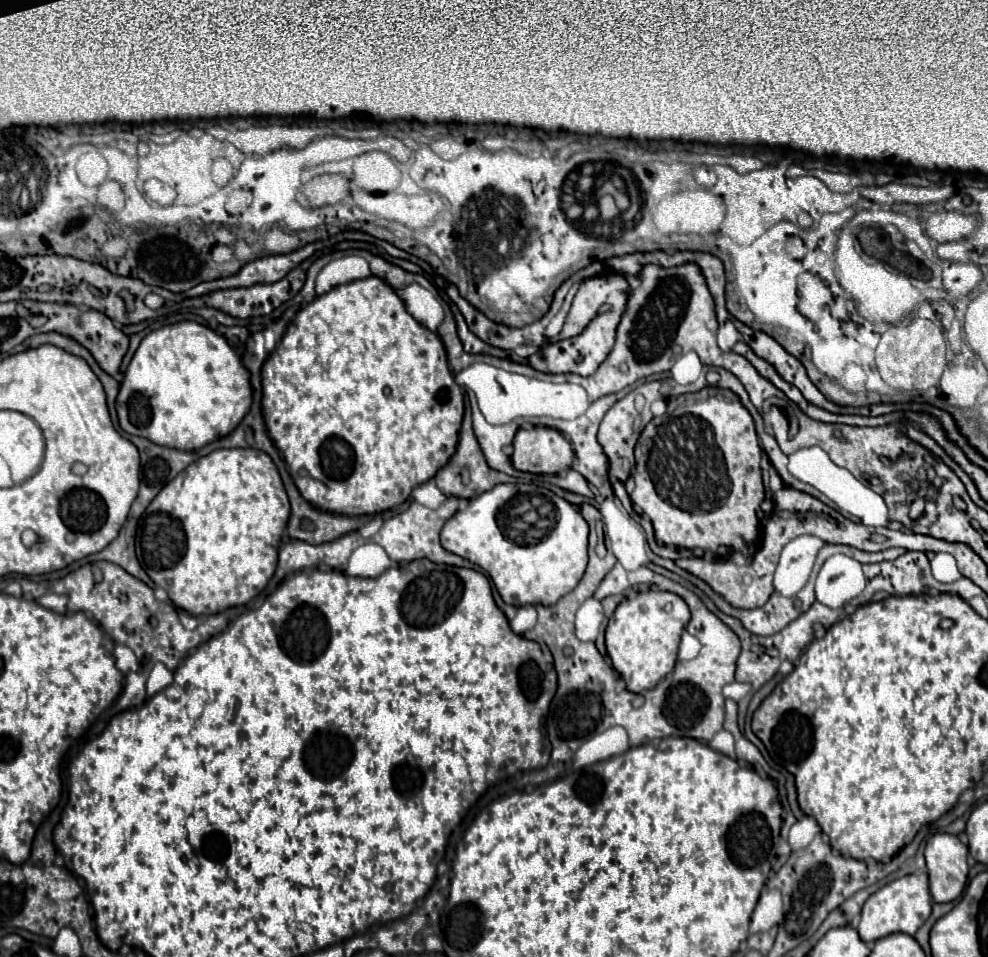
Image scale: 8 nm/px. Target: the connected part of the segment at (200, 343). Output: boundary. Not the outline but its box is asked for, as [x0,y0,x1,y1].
[116,321,252,451]

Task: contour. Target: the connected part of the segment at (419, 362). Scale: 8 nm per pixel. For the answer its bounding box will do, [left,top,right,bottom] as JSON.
[262,277,464,515]

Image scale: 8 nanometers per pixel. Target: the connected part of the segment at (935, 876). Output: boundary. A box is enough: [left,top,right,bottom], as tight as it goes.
[924,833,968,903]

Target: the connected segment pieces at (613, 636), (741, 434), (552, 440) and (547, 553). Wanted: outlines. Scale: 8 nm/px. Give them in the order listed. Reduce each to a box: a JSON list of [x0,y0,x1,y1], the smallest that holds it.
[[606,589,690,693],[632,387,764,555],[512,427,574,473],[440,483,588,607]]

